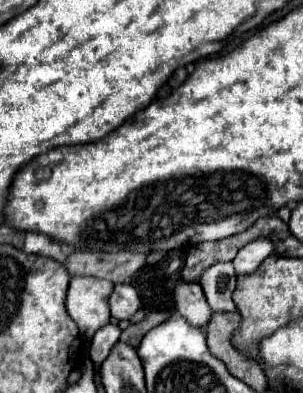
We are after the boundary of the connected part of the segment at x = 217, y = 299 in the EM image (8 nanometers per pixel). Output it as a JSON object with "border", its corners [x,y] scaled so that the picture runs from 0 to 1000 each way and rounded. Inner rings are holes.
{"border":[[[713,667],[686,677],[673,702],[660,702],[660,728],[706,794],[779,789],[779,774],[766,768],[766,743],[779,733],[779,692],[766,667]]]}

